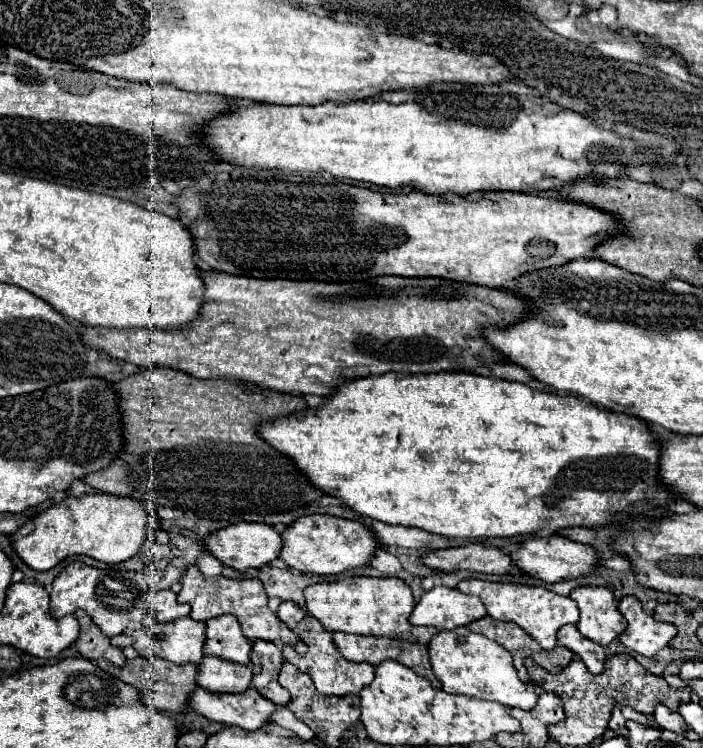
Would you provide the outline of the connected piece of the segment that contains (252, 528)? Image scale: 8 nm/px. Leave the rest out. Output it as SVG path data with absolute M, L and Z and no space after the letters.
M236 523L226 529L220 529L216 533L210 533L210 537L206 539L206 547L224 565L228 565L236 571L246 571L248 567L260 569L260 567L268 565L270 561L278 559L280 551L282 551L282 537L272 525L266 525L266 523Z

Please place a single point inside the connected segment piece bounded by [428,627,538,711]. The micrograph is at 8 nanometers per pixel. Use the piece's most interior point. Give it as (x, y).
(464, 662)

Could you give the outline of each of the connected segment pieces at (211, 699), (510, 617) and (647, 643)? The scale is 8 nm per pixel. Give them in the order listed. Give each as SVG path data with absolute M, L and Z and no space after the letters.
M202 687L192 695L192 707L218 723L238 725L246 731L262 729L270 723L270 715L276 711L276 705L264 699L254 687L240 695L212 695Z
M466 579L458 583L462 593L470 593L482 599L488 609L488 615L498 621L512 621L530 633L542 649L554 649L558 639L556 633L568 623L578 623L578 605L570 597L562 597L544 587L528 587L516 583L492 583L482 579Z
M632 595L620 599L618 611L628 621L626 631L618 639L628 649L644 657L654 657L660 649L668 647L670 639L676 635L676 627L672 627L672 623L656 621L650 613L644 611L642 603Z

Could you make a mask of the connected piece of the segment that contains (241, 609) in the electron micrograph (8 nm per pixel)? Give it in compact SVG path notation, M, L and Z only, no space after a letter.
M190 565L186 569L186 575L182 581L184 581L184 585L182 585L182 591L178 593L178 599L192 607L190 617L194 621L208 621L208 619L214 619L216 615L230 613L240 621L242 633L250 641L264 639L264 641L272 641L278 645L292 645L292 647L300 641L300 639L296 639L296 635L292 635L292 631L288 631L288 627L284 627L284 623L280 623L276 613L272 613L268 609L268 605L266 605L268 595L264 591L260 579L234 581L234 579L228 579L222 575L204 577L196 565Z

